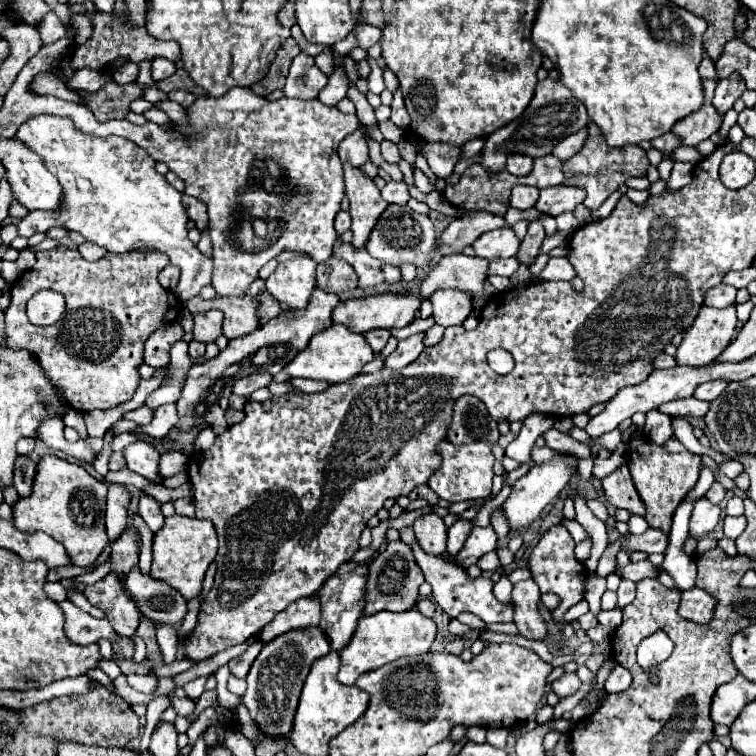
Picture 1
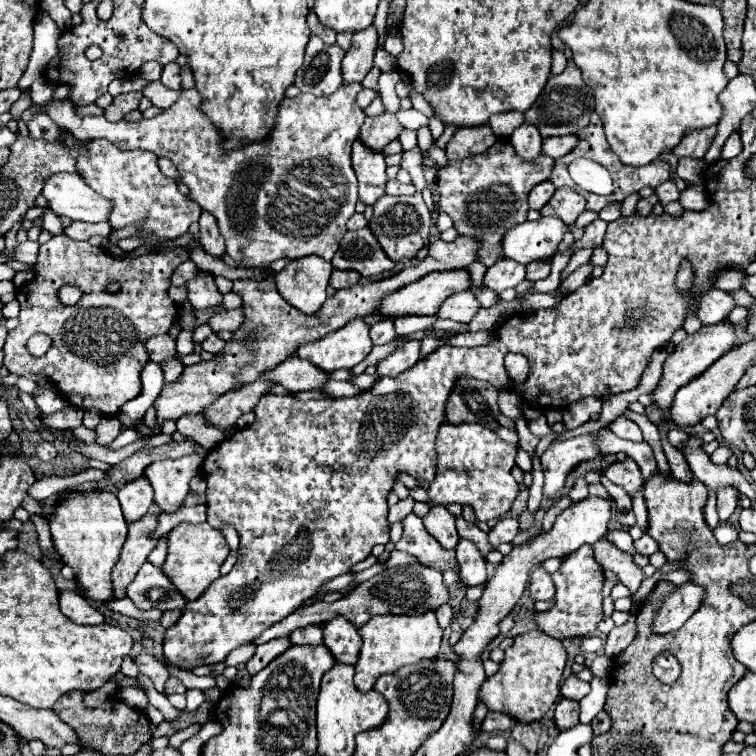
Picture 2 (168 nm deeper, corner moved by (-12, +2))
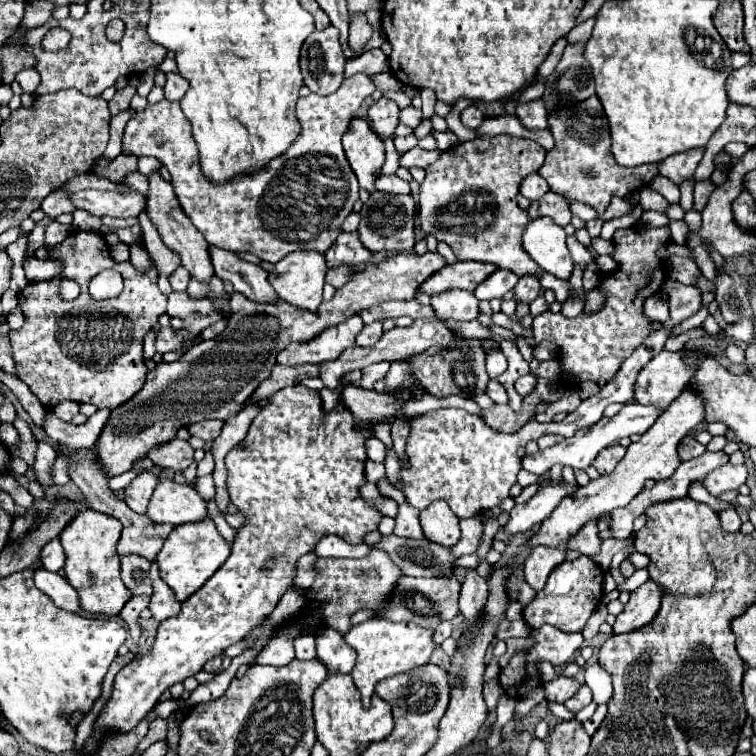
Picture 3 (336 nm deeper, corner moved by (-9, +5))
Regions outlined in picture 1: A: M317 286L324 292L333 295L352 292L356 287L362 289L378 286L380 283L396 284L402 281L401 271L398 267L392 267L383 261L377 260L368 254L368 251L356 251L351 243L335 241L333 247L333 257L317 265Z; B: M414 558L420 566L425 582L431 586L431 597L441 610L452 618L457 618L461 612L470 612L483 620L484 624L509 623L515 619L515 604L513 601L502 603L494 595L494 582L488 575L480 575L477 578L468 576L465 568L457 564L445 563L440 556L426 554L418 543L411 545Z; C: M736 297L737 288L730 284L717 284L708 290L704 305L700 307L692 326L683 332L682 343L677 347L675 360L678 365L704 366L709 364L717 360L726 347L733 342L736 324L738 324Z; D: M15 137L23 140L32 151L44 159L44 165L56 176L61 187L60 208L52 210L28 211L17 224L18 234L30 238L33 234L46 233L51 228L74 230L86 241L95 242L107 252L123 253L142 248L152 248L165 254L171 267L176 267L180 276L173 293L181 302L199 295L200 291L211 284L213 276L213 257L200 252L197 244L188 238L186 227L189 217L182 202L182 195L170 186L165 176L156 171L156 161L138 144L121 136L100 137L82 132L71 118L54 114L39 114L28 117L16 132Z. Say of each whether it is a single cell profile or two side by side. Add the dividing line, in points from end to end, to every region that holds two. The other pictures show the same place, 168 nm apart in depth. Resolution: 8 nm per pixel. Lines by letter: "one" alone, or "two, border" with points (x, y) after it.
A: two, border (333, 257), (342, 258), (353, 269), (359, 285)
B: one
C: two, border (735, 303), (730, 303), (723, 307), (704, 305)
D: one

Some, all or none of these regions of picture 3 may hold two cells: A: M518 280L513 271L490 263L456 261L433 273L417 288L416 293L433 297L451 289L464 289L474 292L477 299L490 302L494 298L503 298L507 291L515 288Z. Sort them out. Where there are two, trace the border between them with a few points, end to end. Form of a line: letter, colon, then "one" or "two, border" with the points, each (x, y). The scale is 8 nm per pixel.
A: two, border (498, 268), (490, 273), (474, 289), (474, 292)

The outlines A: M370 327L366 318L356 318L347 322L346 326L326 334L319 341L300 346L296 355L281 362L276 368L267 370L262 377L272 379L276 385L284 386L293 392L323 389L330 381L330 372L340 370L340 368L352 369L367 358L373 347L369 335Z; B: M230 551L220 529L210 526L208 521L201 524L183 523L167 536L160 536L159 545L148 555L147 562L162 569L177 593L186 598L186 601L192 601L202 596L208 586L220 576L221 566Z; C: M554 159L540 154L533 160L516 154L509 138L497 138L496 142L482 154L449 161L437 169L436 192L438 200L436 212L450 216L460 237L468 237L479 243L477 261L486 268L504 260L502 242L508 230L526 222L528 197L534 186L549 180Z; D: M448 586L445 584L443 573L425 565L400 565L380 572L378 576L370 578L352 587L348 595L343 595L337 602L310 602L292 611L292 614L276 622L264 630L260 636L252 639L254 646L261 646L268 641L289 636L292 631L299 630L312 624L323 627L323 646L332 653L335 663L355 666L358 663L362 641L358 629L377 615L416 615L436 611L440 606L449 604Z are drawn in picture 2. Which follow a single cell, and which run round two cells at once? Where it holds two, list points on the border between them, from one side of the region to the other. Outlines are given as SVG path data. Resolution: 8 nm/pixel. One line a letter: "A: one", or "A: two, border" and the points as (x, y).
A: two, border (296, 355), (307, 359), (328, 373)
B: two, border (166, 536), (166, 555), (161, 566), (162, 568)
C: one
D: two, border (321, 624), (333, 617), (341, 616), (357, 629)

